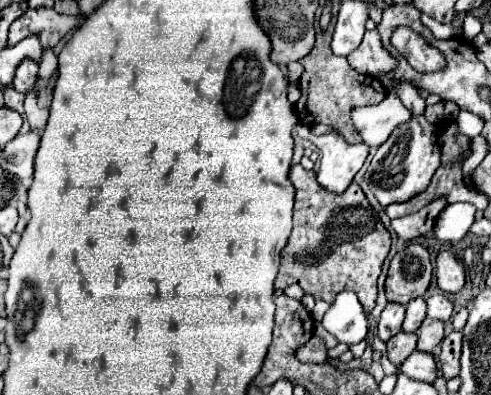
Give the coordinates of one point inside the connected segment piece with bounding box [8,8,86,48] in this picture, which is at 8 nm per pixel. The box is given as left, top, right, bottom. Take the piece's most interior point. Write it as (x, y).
(51, 26)

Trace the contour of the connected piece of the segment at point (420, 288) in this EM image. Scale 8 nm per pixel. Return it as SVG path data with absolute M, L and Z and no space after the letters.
M408 244L398 250L390 262L386 278L386 298L406 304L416 296L424 296L430 286L432 264L430 254L422 244Z

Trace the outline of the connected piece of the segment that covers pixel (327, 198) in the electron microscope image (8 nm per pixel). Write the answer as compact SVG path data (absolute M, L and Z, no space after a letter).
M300 164L290 168L290 180L296 188L296 204L294 204L294 228L290 242L282 250L282 260L280 260L280 272L274 282L276 288L286 288L290 284L300 284L306 294L312 294L318 300L334 302L334 298L342 290L352 290L362 308L364 314L370 314L376 306L376 280L382 270L382 262L386 260L390 252L390 234L376 216L374 208L366 200L364 192L356 182L348 186L348 190L340 196L328 194L324 188L318 186L316 182L316 172L314 170L304 170Z

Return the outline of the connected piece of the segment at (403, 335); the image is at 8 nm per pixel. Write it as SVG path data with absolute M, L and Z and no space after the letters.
M398 332L398 334L394 334L388 342L386 342L386 346L388 346L388 358L396 364L396 366L400 366L414 350L416 350L416 340L418 340L418 334L416 332L412 332L412 334L408 334L408 332Z

